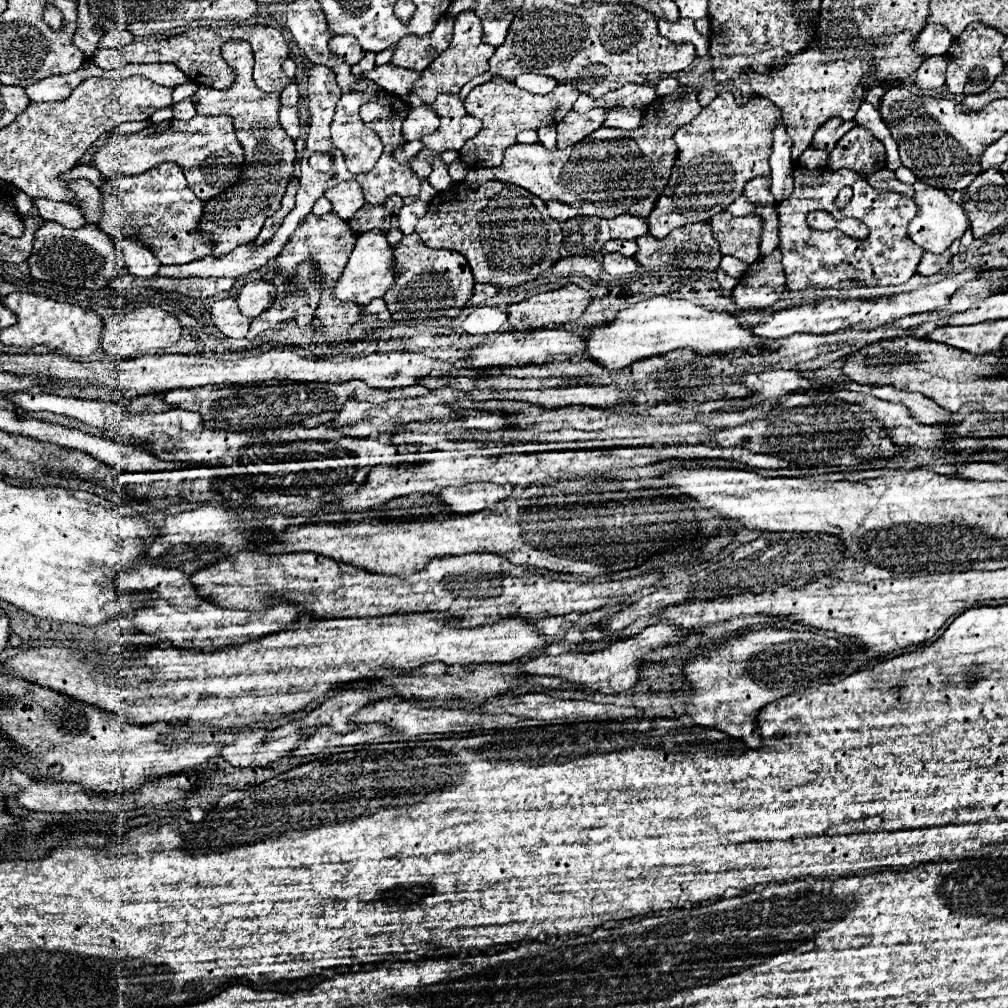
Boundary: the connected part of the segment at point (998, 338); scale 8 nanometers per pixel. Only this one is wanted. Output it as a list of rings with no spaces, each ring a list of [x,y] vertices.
[[[988,320],[972,326],[944,326],[944,328],[936,328],[928,338],[966,350],[970,354],[1002,352],[1004,320]]]

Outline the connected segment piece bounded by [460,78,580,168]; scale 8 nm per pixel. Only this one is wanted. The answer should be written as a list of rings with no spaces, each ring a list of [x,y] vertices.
[[[492,78],[490,82],[478,86],[472,90],[466,98],[466,110],[482,120],[482,130],[478,132],[476,138],[468,140],[460,148],[460,160],[466,162],[470,168],[488,168],[488,166],[498,166],[502,162],[504,150],[516,144],[516,134],[522,130],[538,130],[548,124],[556,124],[560,118],[564,118],[570,110],[572,104],[580,92],[568,88],[568,86],[556,86],[552,92],[540,96],[540,94],[530,94],[526,90],[516,88],[510,80],[504,78]]]

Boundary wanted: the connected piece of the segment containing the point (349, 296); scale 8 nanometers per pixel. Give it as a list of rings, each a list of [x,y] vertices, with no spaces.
[[[368,230],[368,232],[358,236],[358,242],[352,250],[352,256],[350,256],[342,276],[336,280],[332,294],[340,300],[348,300],[348,302],[356,302],[360,306],[366,306],[366,304],[370,304],[370,300],[382,298],[386,294],[386,290],[394,284],[394,280],[396,280],[396,268],[394,266],[396,266],[394,250],[386,242],[384,232]]]

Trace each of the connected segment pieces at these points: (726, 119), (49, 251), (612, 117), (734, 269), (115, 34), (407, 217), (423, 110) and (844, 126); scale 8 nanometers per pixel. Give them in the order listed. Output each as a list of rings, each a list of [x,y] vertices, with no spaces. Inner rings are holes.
[[[730,92],[718,94],[712,104],[704,106],[702,112],[686,126],[682,126],[674,134],[674,142],[678,146],[678,158],[672,168],[672,176],[658,198],[652,214],[648,216],[648,232],[656,238],[664,238],[676,228],[684,228],[696,222],[708,222],[714,214],[726,210],[744,190],[744,184],[760,174],[770,174],[768,158],[772,152],[772,128],[780,120],[780,110],[766,98],[756,96],[746,106],[738,106]]]
[[[46,220],[34,232],[34,250],[28,258],[30,274],[36,280],[48,280],[72,288],[100,290],[114,276],[122,276],[124,268],[116,264],[116,242],[96,224],[84,224],[78,230],[68,230],[58,222]]]
[[[612,108],[606,116],[606,126],[622,128],[622,130],[636,130],[642,126],[644,112],[640,108]]]
[[[722,256],[720,268],[722,268],[726,274],[730,274],[730,276],[740,278],[740,276],[750,268],[750,264],[744,264],[742,260],[738,260],[738,258],[734,258],[734,256]]]
[[[112,30],[100,38],[98,48],[122,48],[124,44],[130,44],[132,40],[134,36],[128,30]]]
[[[420,200],[402,206],[402,210],[398,214],[398,218],[400,218],[400,230],[404,234],[410,234],[414,230],[416,222],[420,220],[420,216],[424,216],[426,210],[428,210],[428,204],[426,202],[420,202]]]
[[[420,106],[420,108],[410,110],[410,114],[406,116],[402,124],[402,130],[404,130],[406,140],[420,140],[422,136],[436,132],[438,126],[440,126],[440,120],[436,112],[432,112],[432,108],[428,106]]]
[[[830,118],[824,126],[818,128],[812,146],[814,148],[822,148],[822,150],[834,150],[836,142],[854,126],[854,120],[840,120],[840,118]]]

